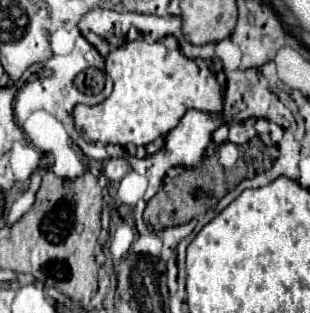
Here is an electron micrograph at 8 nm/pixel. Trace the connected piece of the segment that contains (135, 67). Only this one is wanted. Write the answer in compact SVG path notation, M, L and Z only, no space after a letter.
M131 41L105 57L105 71L113 79L111 95L93 107L75 105L75 129L93 143L147 145L159 135L167 135L187 109L219 113L223 97L213 71L201 61L187 59L179 49L167 49L163 43Z

